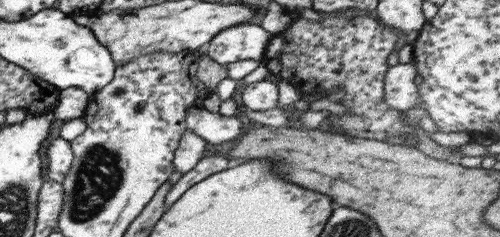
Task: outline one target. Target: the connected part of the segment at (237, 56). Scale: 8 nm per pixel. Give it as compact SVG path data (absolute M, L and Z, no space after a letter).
M259 22L235 25L217 33L209 41L206 54L224 66L244 59L262 61L273 35L260 26Z

